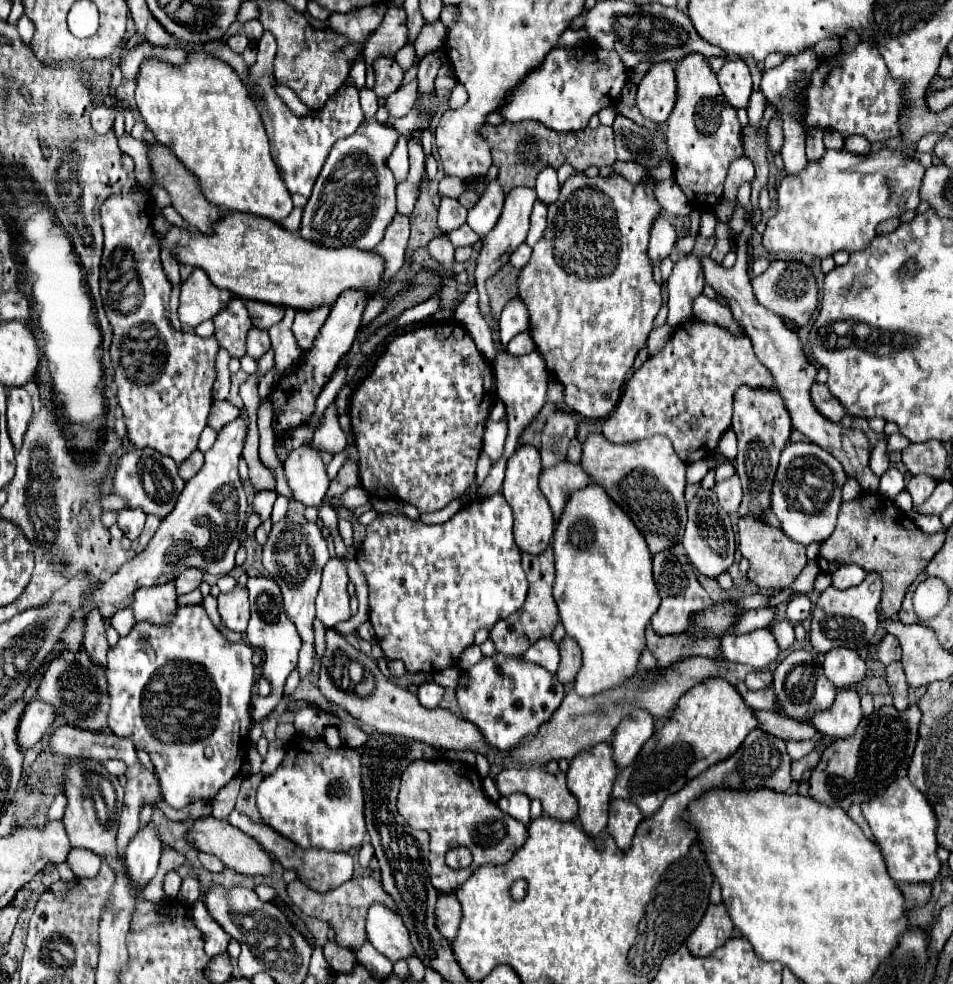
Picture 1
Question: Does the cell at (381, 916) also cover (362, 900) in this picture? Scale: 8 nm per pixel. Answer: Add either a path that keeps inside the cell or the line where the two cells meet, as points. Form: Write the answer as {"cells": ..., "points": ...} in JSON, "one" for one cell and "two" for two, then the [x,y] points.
{"cells":"two","points":[[367,939],[365,923],[368,910],[374,904],[383,904],[384,906],[386,906],[386,908],[393,910],[395,913],[399,913]]}

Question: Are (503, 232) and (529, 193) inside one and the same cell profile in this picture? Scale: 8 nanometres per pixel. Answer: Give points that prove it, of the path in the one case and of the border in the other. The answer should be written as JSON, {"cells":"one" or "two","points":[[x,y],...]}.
{"cells":"one","points":[[517,207]]}

